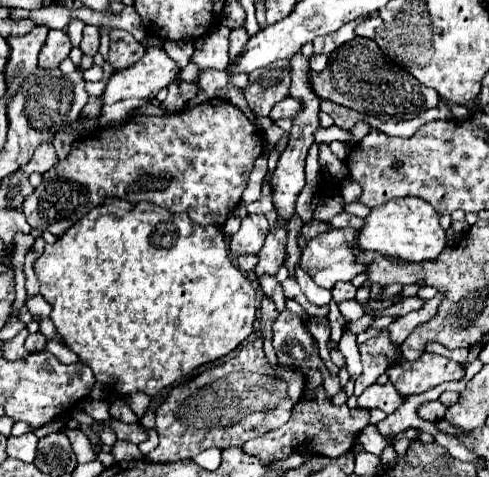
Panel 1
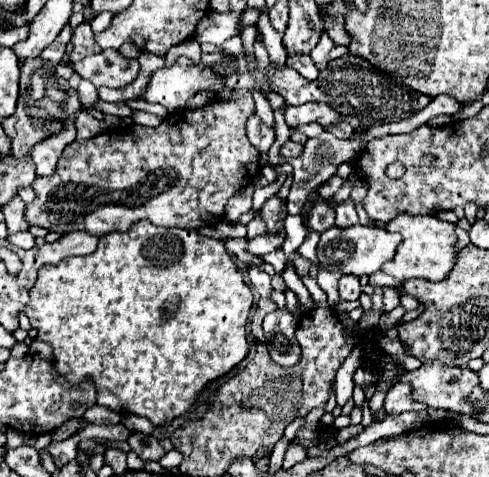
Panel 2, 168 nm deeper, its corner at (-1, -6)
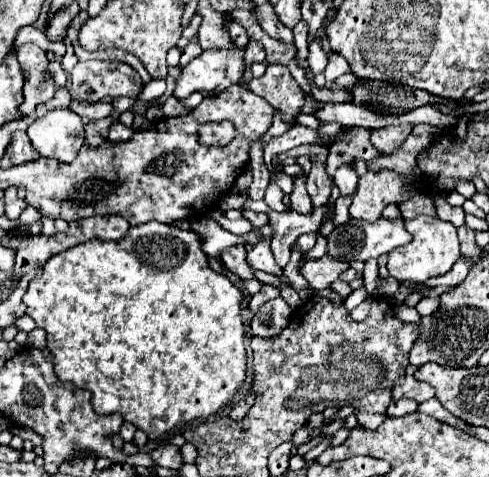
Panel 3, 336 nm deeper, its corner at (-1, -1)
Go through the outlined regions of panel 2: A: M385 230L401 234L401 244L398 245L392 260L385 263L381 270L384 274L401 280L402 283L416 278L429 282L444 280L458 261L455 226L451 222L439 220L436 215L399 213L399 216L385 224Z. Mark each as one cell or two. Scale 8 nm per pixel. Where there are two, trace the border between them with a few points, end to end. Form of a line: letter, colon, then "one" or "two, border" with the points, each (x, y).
A: one

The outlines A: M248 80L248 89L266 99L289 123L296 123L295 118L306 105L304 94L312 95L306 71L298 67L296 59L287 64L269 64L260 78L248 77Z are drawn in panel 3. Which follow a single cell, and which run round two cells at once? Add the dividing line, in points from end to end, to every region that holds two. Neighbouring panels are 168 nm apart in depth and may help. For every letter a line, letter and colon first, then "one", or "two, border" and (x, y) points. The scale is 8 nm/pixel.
A: two, border (286, 64), (289, 74), (304, 93)

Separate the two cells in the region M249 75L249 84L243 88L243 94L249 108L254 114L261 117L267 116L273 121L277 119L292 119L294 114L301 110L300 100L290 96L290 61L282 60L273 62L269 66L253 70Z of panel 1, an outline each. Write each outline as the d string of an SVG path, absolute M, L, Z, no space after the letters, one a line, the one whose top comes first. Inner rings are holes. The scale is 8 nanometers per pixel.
M276 61L269 66L253 70L253 72L248 75L249 84L243 88L243 94L247 104L249 104L249 108L254 114L258 114L261 117L268 117L276 102L280 102L283 98L290 96L290 61Z
M287 96L280 102L275 103L268 117L273 121L277 121L277 119L292 119L298 110L301 110L300 100Z

